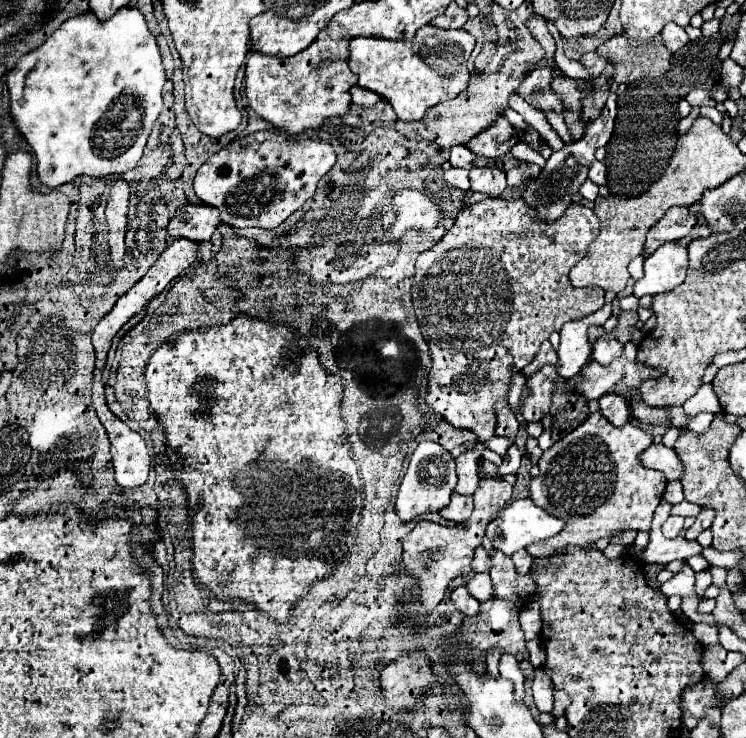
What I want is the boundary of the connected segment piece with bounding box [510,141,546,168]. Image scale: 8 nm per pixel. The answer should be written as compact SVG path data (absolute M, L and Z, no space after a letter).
M522 141L517 142L510 152L519 161L534 163L540 166L540 168L543 168L546 164L546 160L540 153Z

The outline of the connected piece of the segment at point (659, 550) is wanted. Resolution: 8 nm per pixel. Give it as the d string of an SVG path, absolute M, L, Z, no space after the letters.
M661 501L657 507L652 520L652 526L648 530L650 534L650 542L648 546L644 548L644 558L648 564L668 564L672 560L686 560L690 556L696 556L696 554L702 554L704 548L696 542L696 540L686 540L686 538L674 538L674 540L668 540L664 538L662 534L662 523L669 517L672 505L666 501Z

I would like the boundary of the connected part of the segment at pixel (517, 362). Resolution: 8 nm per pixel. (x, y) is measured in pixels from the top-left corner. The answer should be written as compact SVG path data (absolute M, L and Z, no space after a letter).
M486 198L462 210L458 222L444 238L416 260L412 284L412 302L420 332L430 348L432 366L428 370L426 404L456 428L472 430L480 442L496 438L498 414L494 404L508 400L510 380L538 354L538 348L552 332L558 332L568 320L584 318L604 304L602 288L574 288L568 280L570 268L586 256L600 222L590 208L572 204L554 224L534 222L534 210L522 198L502 200Z

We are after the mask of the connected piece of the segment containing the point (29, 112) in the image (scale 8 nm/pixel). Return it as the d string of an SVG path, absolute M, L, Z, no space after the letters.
M124 6L122 10L118 10L112 18L108 20L100 20L94 16L94 12L84 12L78 14L74 18L68 18L40 48L36 48L34 52L28 52L24 58L18 60L16 68L8 72L6 84L8 84L8 94L10 94L10 112L14 116L16 128L24 134L24 138L28 140L28 144L32 146L34 154L36 154L36 164L38 164L38 178L42 184L46 184L48 188L56 188L60 184L70 182L76 176L88 174L94 178L104 178L110 174L122 174L130 168L134 168L140 162L140 156L146 148L146 140L152 132L152 124L158 120L160 112L162 112L162 86L166 82L164 76L164 66L162 66L162 56L160 56L160 48L156 38L152 36L152 32L148 30L148 22L144 18L144 14L140 12L140 8L130 8Z

